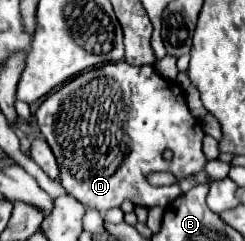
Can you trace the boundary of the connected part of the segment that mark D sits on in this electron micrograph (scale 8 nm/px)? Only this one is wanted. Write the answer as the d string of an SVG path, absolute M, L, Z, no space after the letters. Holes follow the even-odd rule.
M109 62L99 68L87 70L77 78L63 84L57 92L49 94L35 112L37 126L51 146L63 188L77 198L85 208L105 212L113 206L121 206L123 200L131 200L135 206L167 206L181 190L175 188L153 188L147 182L149 172L171 172L177 180L201 172L207 164L203 154L205 132L197 124L197 118L187 108L185 94L177 82L169 84L161 78L153 66L131 66L127 62ZM163 150L173 150L173 160L163 160Z

